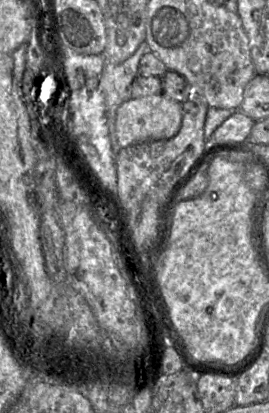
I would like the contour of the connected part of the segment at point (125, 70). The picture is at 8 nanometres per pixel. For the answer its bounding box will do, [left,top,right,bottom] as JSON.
[100,42,150,164]

